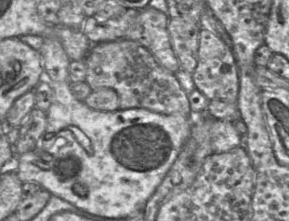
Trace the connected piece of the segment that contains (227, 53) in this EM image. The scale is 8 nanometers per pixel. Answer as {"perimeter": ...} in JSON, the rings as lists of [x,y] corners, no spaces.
{"perimeter":[[[201,28],[197,66],[192,73],[195,88],[207,99],[236,103],[239,75],[233,51],[208,28]]]}

